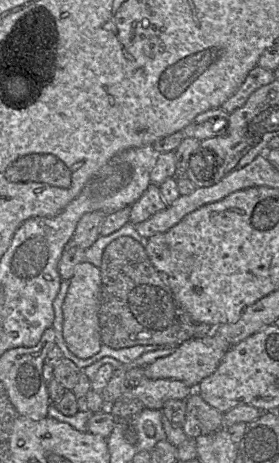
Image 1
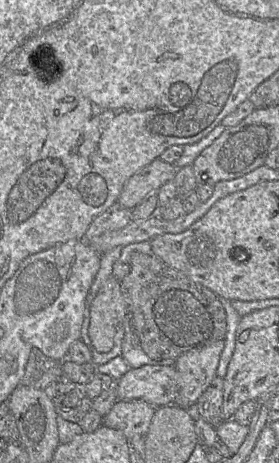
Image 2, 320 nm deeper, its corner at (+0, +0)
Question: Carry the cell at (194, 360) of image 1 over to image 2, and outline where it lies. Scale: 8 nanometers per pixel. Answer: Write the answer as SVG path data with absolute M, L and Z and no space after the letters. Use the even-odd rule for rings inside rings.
M143 365L131 368L115 382L118 400L141 399L158 408L174 403L178 391L175 366Z

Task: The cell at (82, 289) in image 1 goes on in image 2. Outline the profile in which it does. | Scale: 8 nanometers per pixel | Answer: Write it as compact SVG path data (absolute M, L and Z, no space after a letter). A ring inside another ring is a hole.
M111 276L99 289L90 306L88 335L96 351L107 353L113 348L115 334L119 327L124 328L127 317L128 308L121 292L120 283L114 276Z

